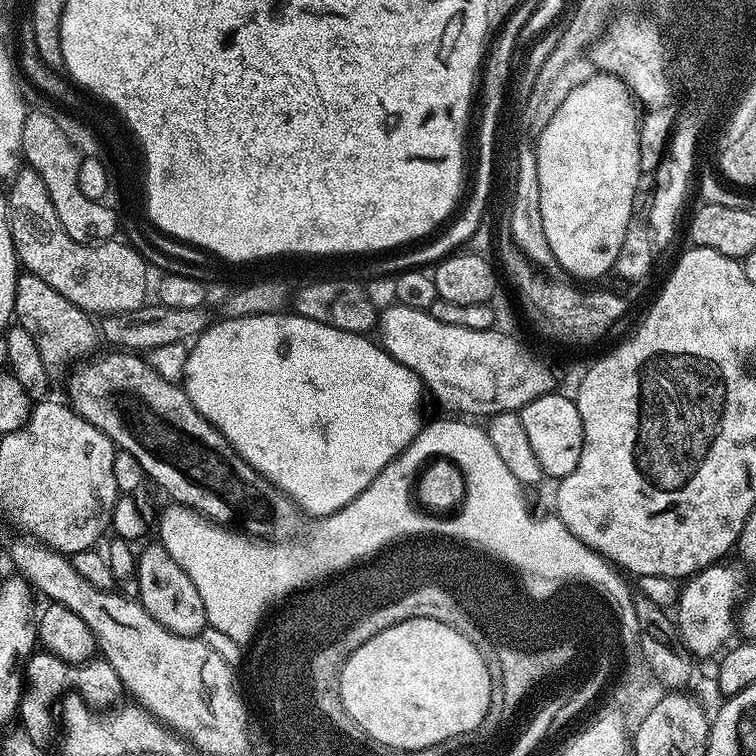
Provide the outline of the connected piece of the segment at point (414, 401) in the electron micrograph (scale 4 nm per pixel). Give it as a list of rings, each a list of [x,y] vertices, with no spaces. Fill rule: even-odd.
[[[262,314],[261,316],[233,316],[216,322],[197,336],[191,347],[188,348],[188,361],[184,367],[182,387],[188,395],[188,401],[196,408],[202,418],[209,420],[219,432],[232,444],[232,449],[244,459],[255,472],[260,472],[281,493],[284,492],[301,508],[301,513],[312,518],[323,518],[334,514],[342,506],[346,506],[374,478],[393,458],[420,433],[420,392],[422,381],[413,374],[402,362],[398,362],[375,339],[358,332],[338,330],[333,324],[314,322],[305,316],[295,314]]]

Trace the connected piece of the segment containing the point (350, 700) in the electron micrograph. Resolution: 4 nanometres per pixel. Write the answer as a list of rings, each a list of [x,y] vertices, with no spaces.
[[[414,617],[410,622],[392,625],[387,631],[374,635],[363,648],[358,649],[355,655],[349,657],[341,671],[341,686],[344,687],[341,696],[346,701],[346,706],[352,708],[352,716],[360,716],[360,724],[368,724],[368,732],[376,732],[380,740],[392,740],[392,745],[404,748],[431,746],[432,740],[446,738],[448,732],[473,730],[479,725],[481,718],[480,700],[488,700],[488,676],[480,676],[480,659],[476,656],[476,649],[461,639],[459,633],[453,631],[450,625],[436,623],[424,617]]]

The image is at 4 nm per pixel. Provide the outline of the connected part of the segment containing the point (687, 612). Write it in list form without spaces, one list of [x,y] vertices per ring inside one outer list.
[[[715,564],[709,568],[704,568],[703,571],[697,572],[695,576],[691,577],[681,589],[681,593],[677,599],[676,610],[678,610],[678,614],[676,613],[676,622],[678,625],[678,630],[680,633],[680,638],[683,638],[685,644],[696,654],[700,656],[708,656],[714,652],[719,653],[721,651],[720,646],[729,638],[732,628],[734,632],[734,615],[736,612],[736,605],[738,602],[738,596],[736,600],[736,590],[738,588],[738,582],[736,580],[735,574],[728,568],[724,567],[724,564]]]

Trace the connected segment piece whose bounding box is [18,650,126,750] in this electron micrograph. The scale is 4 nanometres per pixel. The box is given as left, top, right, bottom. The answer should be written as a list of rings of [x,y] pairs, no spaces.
[[[43,650],[33,651],[23,665],[24,682],[18,709],[18,724],[24,729],[30,738],[41,750],[47,749],[47,744],[56,736],[58,730],[58,716],[52,713],[52,707],[61,703],[63,692],[75,694],[81,698],[84,704],[96,710],[108,710],[112,703],[121,695],[125,695],[126,689],[123,682],[114,674],[114,666],[107,664],[103,658],[93,658],[86,664],[68,664],[62,658],[58,658],[53,652]]]

